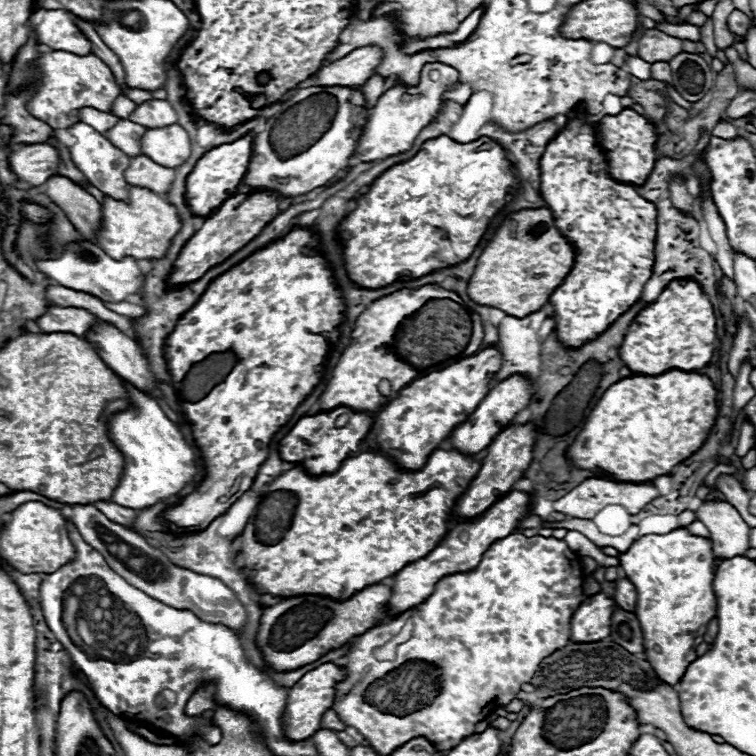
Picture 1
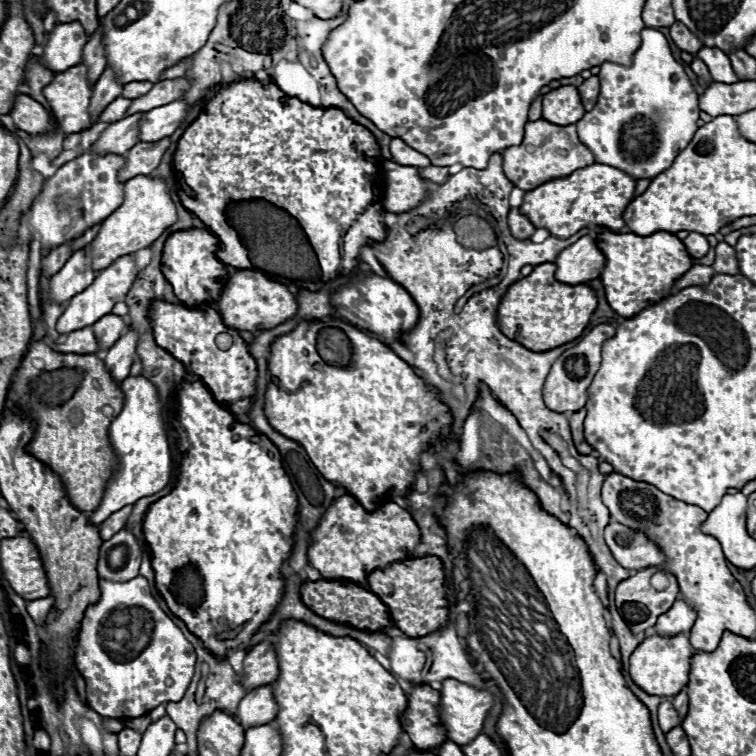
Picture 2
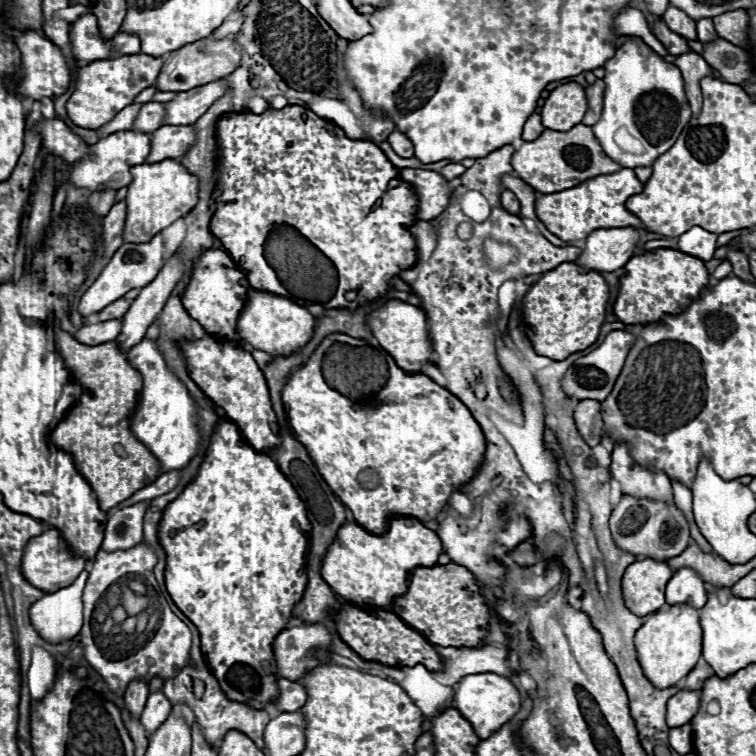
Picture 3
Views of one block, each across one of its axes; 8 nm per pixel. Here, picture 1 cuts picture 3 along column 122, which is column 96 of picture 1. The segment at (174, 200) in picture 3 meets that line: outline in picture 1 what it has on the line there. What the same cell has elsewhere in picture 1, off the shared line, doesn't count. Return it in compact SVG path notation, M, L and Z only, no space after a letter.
M130 184L128 202L114 200L104 194L100 208L102 228L96 232L96 240L108 256L114 256L114 260L120 260L124 256L134 256L136 260L160 260L166 256L172 238L180 230L180 218L176 214L176 208L148 188Z

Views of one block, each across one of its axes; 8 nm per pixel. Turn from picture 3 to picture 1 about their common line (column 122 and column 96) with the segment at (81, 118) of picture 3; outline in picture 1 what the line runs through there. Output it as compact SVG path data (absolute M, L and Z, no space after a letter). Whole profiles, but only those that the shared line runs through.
M44 52L28 68L36 74L36 82L32 88L32 98L26 106L30 108L32 116L50 124L54 130L68 128L70 124L78 122L78 110L84 106L110 112L112 102L120 96L120 86L110 66L94 54L78 56L70 52Z

